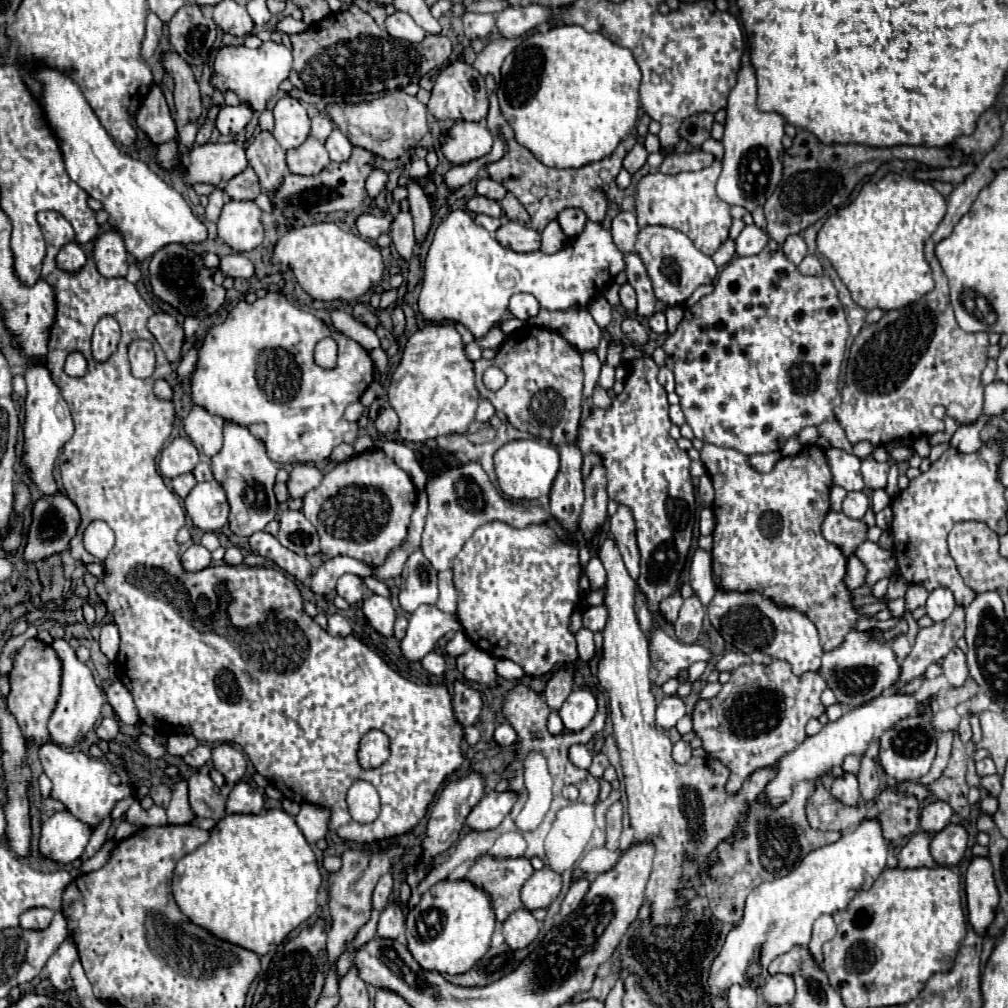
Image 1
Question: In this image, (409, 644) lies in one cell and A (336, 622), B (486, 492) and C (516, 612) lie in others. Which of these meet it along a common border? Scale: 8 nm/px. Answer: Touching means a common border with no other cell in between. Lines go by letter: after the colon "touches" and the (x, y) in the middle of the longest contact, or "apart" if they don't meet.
A: apart
B: touches (444, 611)
C: touches (459, 622)

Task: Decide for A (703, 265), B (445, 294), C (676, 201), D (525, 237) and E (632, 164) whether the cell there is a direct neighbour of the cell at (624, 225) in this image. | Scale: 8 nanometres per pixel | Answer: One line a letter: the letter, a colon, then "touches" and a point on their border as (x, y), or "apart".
A: touches (636, 241)
B: touches (614, 242)
C: touches (636, 219)
D: apart
E: apart

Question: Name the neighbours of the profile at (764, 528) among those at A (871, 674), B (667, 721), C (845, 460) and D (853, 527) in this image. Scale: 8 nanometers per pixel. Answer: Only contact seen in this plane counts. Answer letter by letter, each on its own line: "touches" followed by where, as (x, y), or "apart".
A: touches (841, 642)
B: apart
C: touches (828, 467)
D: touches (828, 540)

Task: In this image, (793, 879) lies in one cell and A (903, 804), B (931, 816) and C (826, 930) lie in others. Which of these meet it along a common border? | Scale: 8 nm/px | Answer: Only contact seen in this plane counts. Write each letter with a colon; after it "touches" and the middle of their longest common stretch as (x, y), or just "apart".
A: touches (881, 831)
B: apart
C: touches (814, 923)

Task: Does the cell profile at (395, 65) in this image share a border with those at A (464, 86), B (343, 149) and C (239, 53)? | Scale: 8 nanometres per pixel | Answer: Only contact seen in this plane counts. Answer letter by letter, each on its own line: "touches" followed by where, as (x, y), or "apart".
A: touches (443, 66)
B: apart
C: touches (291, 64)

